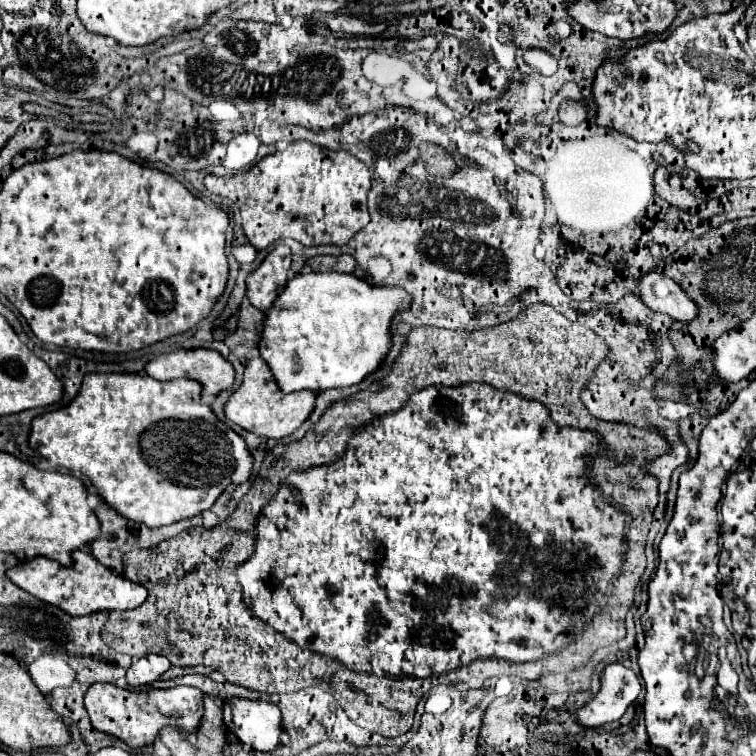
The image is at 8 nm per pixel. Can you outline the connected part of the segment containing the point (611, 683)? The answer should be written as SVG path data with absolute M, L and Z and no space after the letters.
M612 663L604 669L602 673L602 687L598 691L596 697L592 697L582 709L576 711L576 719L578 723L582 723L584 727L596 727L596 725L604 725L606 719L618 719L620 715L624 715L624 711L628 709L630 705L630 699L636 699L640 693L640 681L638 677L634 675L634 671L626 669L624 665L620 663Z

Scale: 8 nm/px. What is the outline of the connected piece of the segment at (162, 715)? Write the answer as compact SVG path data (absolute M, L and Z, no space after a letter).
M94 683L84 697L84 705L88 709L90 721L94 729L104 731L108 735L118 737L128 747L148 747L158 739L158 733L162 727L172 725L182 731L196 731L202 715L204 715L204 693L194 687L172 687L172 689L150 689L146 693L142 691L130 691L122 689L112 683Z

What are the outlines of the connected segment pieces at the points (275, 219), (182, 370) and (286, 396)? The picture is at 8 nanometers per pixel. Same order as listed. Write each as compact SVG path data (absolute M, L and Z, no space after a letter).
M306 141L290 143L284 151L266 155L260 159L250 171L234 177L214 177L208 175L204 185L208 191L228 197L240 209L242 227L248 237L248 243L258 251L266 249L278 239L296 239L298 243L312 247L312 245L346 245L360 229L370 223L366 195L370 191L370 169L358 161L354 155L346 151L328 151L320 145L312 145Z
M178 349L152 359L146 365L146 373L86 375L80 393L68 407L44 413L32 421L30 447L48 461L66 467L72 475L88 477L104 501L122 517L150 525L154 529L212 509L226 487L240 485L250 479L254 457L250 455L244 437L220 421L212 407L202 401L202 385L210 403L220 391L230 389L236 379L234 367L218 351Z
M254 357L246 363L244 381L240 389L236 389L226 403L226 417L242 429L252 431L260 437L282 439L294 433L310 417L310 413L314 411L314 403L316 393L310 391L282 393L278 389L278 383L274 383L274 375L270 373L270 367L266 367L266 361L262 361L262 357Z

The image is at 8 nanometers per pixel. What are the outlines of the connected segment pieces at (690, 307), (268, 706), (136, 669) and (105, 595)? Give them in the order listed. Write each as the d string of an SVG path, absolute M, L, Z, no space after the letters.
M648 273L640 281L642 301L658 313L666 313L676 321L692 321L698 315L698 305L684 289L662 273Z
M230 699L224 703L228 729L256 751L274 751L280 745L282 717L274 703Z
M146 655L136 659L126 673L126 679L132 687L146 687L160 679L170 669L170 661L164 655Z
M76 551L74 553L74 565L62 567L60 563L46 559L46 557L34 557L30 561L24 561L6 573L12 583L28 591L30 595L38 597L40 601L46 601L70 615L90 615L96 611L128 611L136 609L144 603L148 591L146 587L128 581L126 577L118 575L116 571L104 567L98 563L90 553Z

